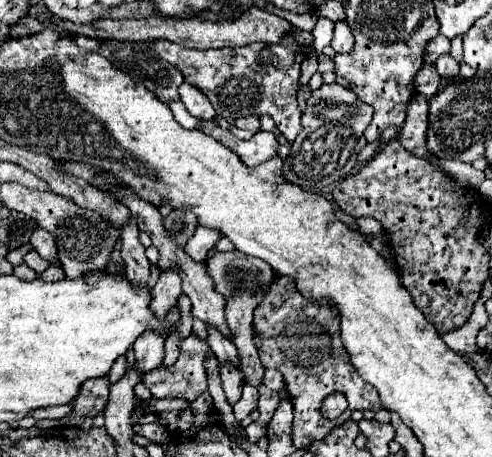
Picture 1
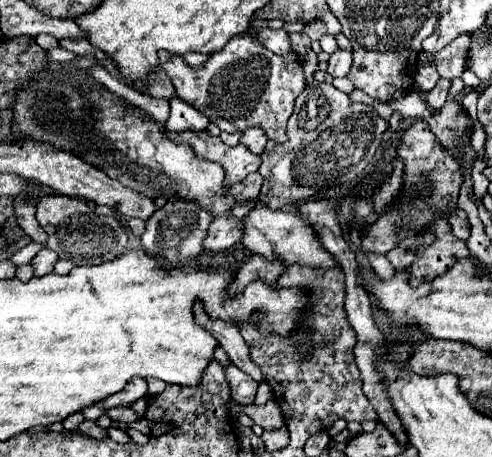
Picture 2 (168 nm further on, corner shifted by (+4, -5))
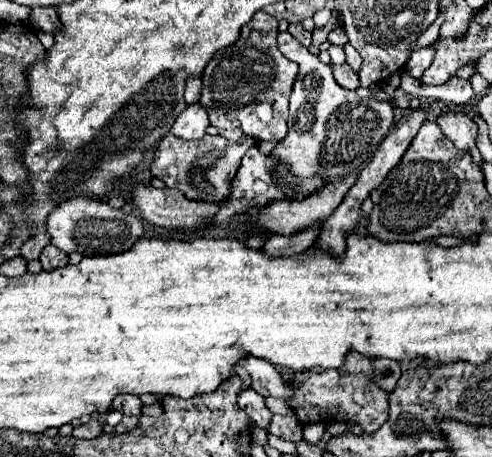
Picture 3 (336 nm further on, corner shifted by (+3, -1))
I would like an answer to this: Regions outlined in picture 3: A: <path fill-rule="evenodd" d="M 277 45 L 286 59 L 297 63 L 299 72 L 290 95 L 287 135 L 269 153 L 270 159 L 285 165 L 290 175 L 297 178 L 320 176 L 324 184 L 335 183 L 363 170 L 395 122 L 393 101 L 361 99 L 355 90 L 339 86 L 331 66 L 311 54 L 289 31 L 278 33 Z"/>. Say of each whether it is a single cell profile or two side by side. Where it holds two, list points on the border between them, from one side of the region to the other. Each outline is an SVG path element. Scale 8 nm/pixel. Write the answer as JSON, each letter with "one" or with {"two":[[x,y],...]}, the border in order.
{"A":"one"}

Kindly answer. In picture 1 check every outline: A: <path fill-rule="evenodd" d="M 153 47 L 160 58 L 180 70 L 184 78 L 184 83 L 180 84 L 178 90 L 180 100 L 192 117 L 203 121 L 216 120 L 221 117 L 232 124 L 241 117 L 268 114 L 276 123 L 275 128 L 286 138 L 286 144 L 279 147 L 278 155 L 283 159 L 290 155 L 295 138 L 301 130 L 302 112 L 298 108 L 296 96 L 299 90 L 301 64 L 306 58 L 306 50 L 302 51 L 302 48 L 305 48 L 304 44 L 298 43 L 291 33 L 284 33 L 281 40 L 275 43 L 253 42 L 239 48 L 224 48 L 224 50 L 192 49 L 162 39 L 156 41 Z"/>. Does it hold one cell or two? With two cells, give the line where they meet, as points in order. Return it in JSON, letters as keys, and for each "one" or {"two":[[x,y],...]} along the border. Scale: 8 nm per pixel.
{"A":{"two":[[184,82],[194,85],[207,98],[217,117]]}}

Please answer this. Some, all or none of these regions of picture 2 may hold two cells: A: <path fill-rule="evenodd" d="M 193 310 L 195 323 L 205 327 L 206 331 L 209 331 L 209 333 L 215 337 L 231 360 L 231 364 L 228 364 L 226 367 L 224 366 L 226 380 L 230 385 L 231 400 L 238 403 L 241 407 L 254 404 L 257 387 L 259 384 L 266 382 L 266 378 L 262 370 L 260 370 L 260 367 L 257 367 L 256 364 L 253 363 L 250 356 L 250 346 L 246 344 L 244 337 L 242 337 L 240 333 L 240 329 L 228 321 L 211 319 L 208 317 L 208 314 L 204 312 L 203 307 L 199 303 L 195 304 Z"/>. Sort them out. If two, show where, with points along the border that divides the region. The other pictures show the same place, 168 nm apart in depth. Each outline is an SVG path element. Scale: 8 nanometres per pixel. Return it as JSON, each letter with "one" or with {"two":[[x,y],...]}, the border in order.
{"A":{"two":[[231,364],[235,364],[259,383]]}}

